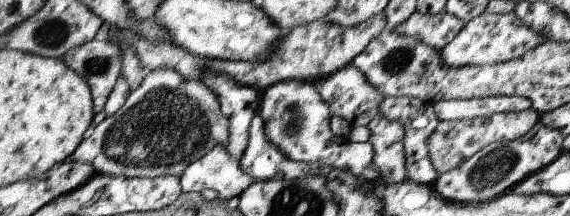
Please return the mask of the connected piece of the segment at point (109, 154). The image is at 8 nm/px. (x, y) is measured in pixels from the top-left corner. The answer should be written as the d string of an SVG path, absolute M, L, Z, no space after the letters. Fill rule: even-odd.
M153 69L143 77L143 80L139 83L139 86L131 91L127 98L123 101L123 104L115 110L111 116L106 116L101 122L99 122L93 129L93 133L87 138L83 139L78 147L68 156L65 161L75 161L85 164L90 164L95 173L101 175L111 176L126 176L126 177L147 177L148 179L153 177L160 177L163 175L171 175L179 178L183 174L183 170L187 168L192 162L199 160L206 152L209 152L214 146L222 146L225 148L228 142L228 120L221 114L220 104L216 94L207 88L201 81L186 79L182 77L175 69Z

